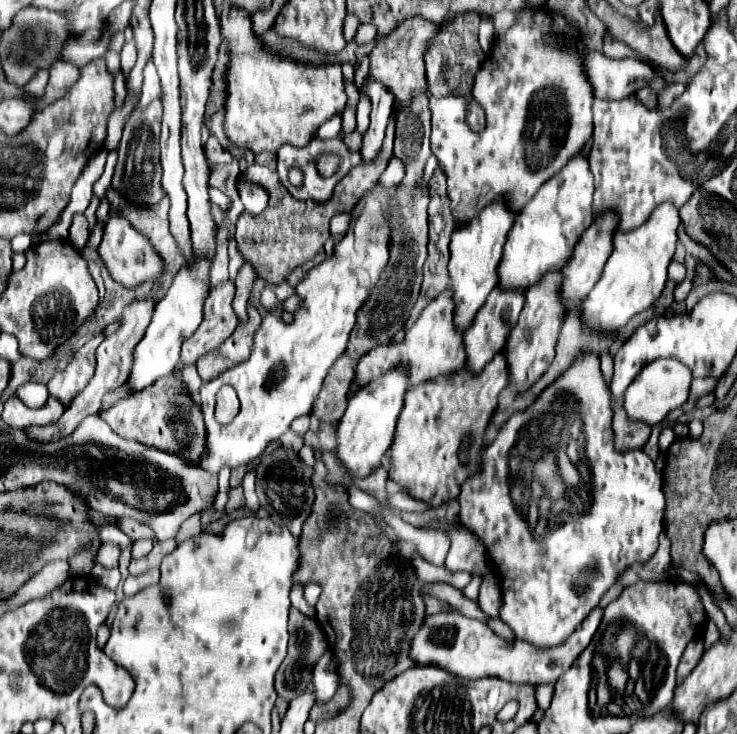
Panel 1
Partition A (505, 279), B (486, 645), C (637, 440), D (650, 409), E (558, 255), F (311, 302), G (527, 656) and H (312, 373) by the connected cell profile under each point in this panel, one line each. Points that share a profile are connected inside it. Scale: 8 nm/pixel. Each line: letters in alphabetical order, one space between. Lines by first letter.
A E
B G
C
D
F H

